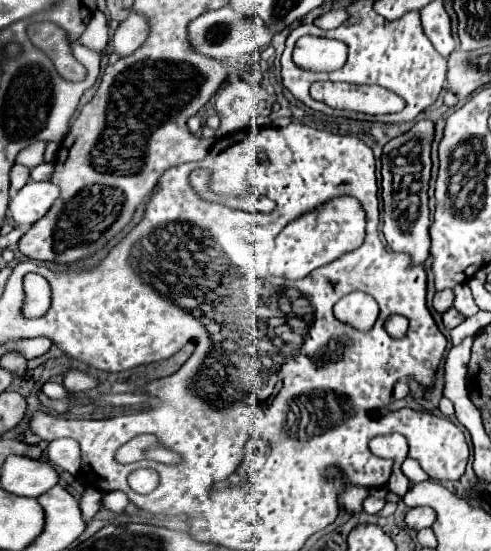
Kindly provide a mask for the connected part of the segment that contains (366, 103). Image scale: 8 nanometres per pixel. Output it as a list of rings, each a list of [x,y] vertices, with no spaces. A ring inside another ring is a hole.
[[[345,82],[313,83],[313,98],[339,110],[357,110],[365,114],[391,114],[403,110],[405,102],[381,86],[357,86]]]

